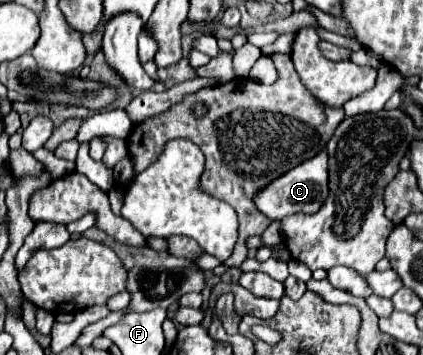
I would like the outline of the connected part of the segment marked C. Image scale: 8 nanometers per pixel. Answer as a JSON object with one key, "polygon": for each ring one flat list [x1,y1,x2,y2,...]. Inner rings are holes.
{"polygon":[[321,151,313,159,303,161,301,165,293,167,291,171,287,171,285,175,281,175,273,183,269,183,269,187,265,187,261,193,257,193,255,205,269,219,281,221,287,215,295,215,295,213,311,215,311,213,319,211,319,207,323,205,323,199,327,199,327,153,325,151]]}

